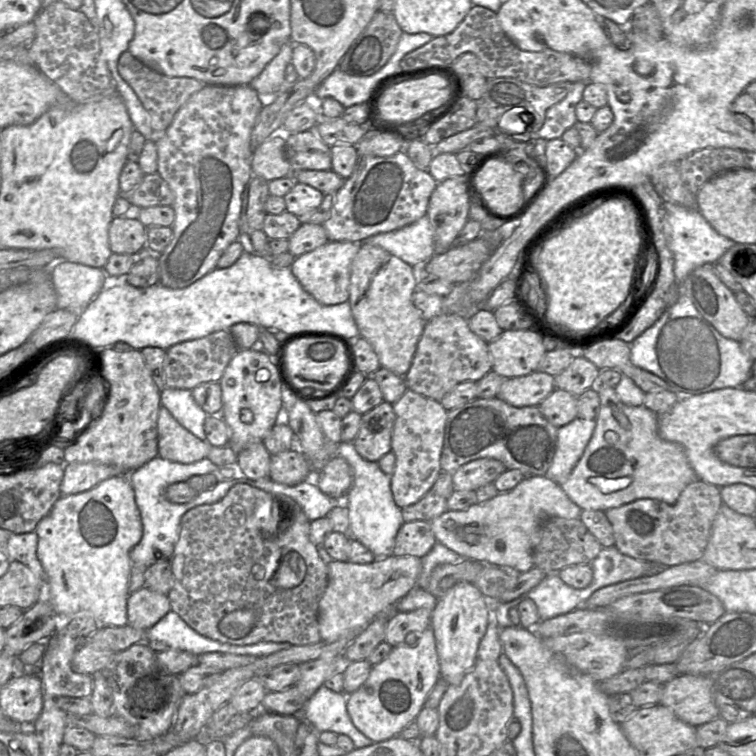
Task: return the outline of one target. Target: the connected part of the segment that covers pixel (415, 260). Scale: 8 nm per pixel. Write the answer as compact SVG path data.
M427 215L400 229L373 235L362 243L378 246L412 267L423 267L435 254L433 229Z

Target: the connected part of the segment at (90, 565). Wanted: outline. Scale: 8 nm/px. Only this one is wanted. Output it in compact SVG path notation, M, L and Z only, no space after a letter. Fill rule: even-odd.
M129 475L108 478L94 488L62 496L36 526L37 557L48 579L48 601L58 615L91 612L97 629L125 626L128 623L128 585L132 569L130 551L141 541L143 525Z

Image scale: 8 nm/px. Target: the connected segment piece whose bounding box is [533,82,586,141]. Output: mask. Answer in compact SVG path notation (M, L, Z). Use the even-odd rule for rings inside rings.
M585 82L573 83L567 96L546 112L544 124L533 139L543 138L547 141L561 138L564 132L577 123L576 106L583 100Z

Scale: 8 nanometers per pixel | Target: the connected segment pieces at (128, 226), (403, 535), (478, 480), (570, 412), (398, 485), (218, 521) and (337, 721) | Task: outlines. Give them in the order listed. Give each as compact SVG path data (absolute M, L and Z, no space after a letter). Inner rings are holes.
M114 217L108 230L111 252L139 255L146 247L146 232L147 227L136 218Z
M420 520L405 522L396 534L393 555L423 558L436 542L430 522Z
M493 458L471 461L452 473L454 491L476 491L483 485L493 483L506 470L501 461Z
M555 389L538 408L547 421L557 428L567 425L578 416L577 397L561 389Z
M407 390L393 404L395 422L392 430L391 451L396 457L391 475L391 491L400 508L418 502L434 485L441 470L442 454L448 411L440 402Z
M248 484L234 485L220 501L214 504L197 506L186 512L181 519L179 540L175 546L172 562L173 586L168 593L171 610L177 613L192 629L200 635L236 646L253 645L259 642L288 642L292 646L304 646L321 641L318 628L319 602L328 585L328 565L318 554L318 547L310 539L311 521L306 517L299 504L292 498L264 492ZM285 511L291 516L291 525L285 532L279 532L278 522Z
M322 685L307 701L300 718L317 733L329 731L347 735L355 748L374 742L363 735L352 723L346 707L347 695L336 693Z

